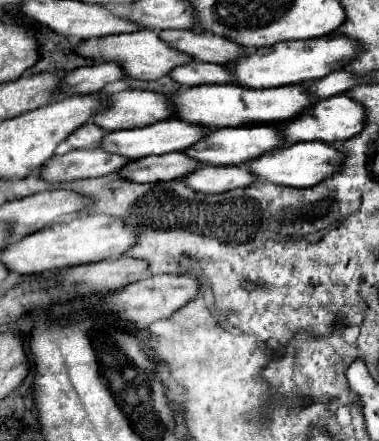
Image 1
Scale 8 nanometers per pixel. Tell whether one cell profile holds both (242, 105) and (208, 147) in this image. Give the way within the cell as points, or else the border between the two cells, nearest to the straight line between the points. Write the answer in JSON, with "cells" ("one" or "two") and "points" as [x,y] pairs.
{"cells":"two","points":[[210,129],[226,127],[236,128],[241,126],[265,124],[278,124],[280,127]]}

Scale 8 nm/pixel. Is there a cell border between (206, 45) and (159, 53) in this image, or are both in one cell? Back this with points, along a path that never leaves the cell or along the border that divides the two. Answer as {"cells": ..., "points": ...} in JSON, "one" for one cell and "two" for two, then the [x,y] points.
{"cells":"two","points":[[158,33],[159,38],[164,43],[181,52],[186,52],[194,59]]}

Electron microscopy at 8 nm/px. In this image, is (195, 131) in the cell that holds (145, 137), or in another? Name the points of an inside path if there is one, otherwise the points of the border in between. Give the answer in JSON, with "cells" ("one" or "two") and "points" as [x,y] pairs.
{"cells":"one","points":[[170,133]]}

